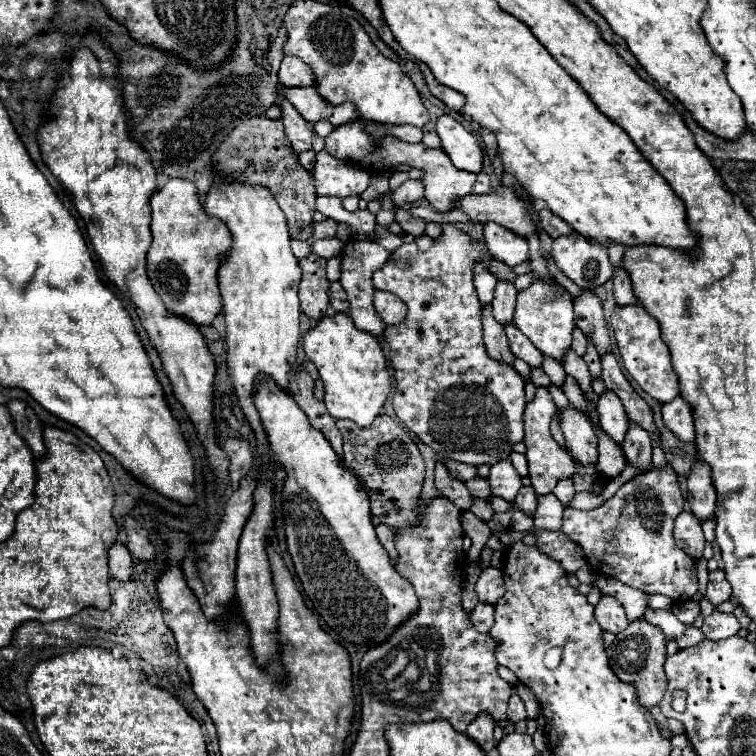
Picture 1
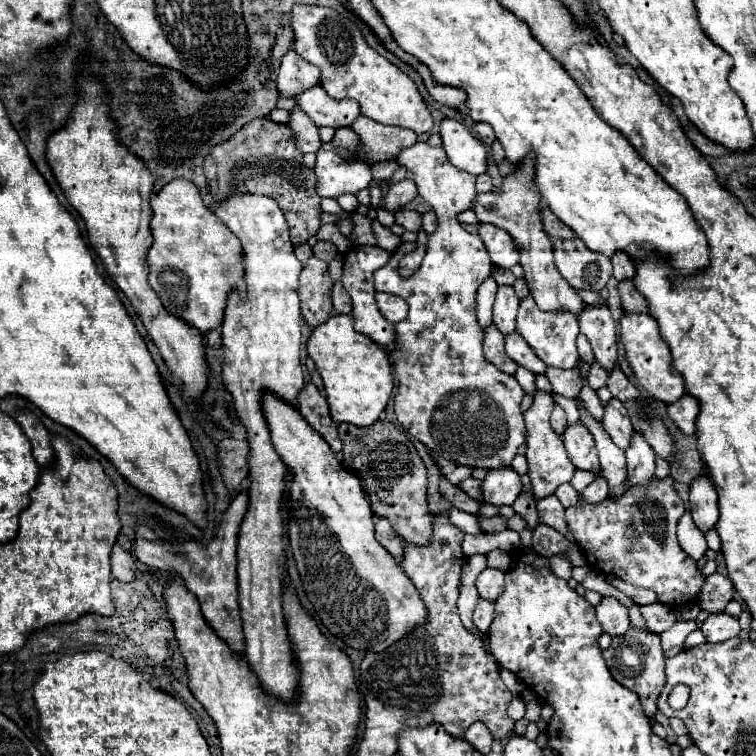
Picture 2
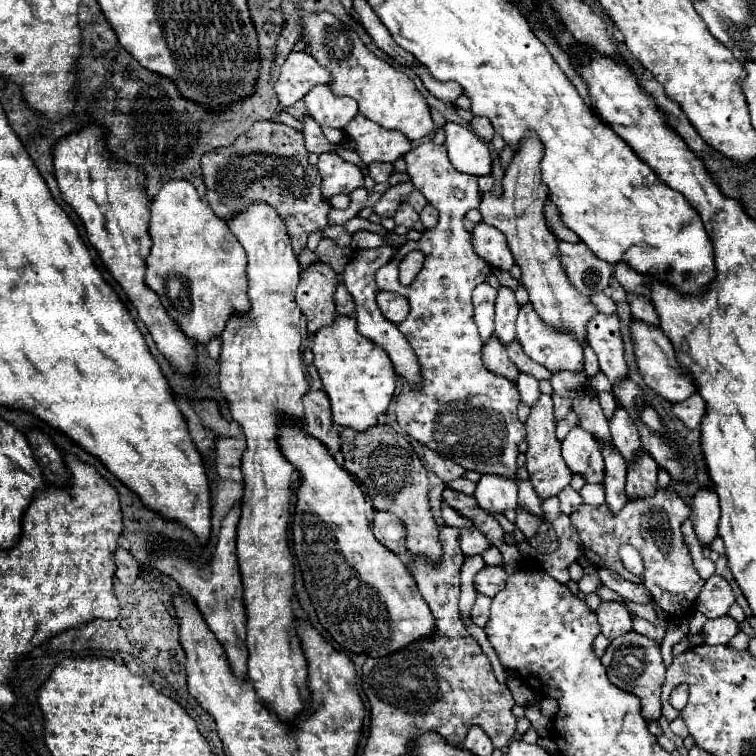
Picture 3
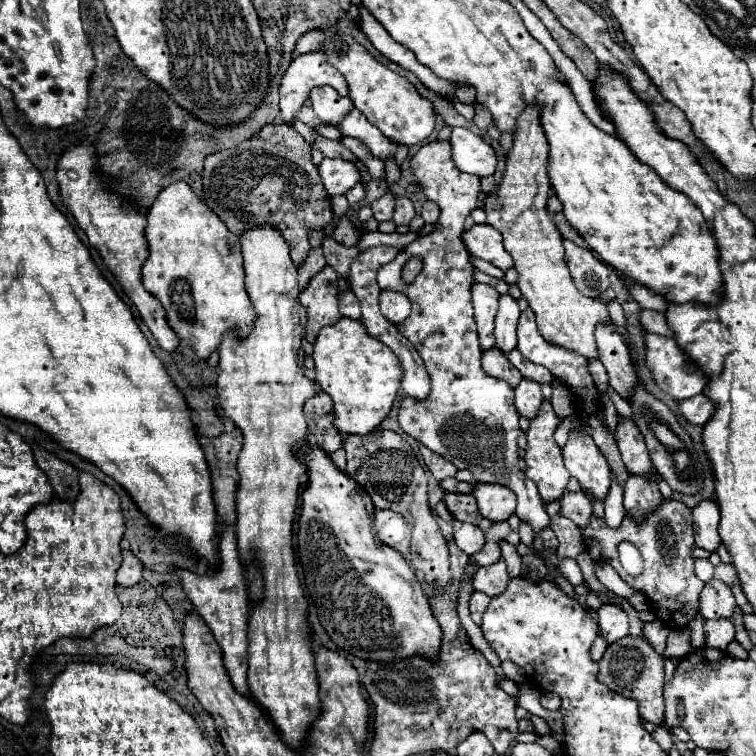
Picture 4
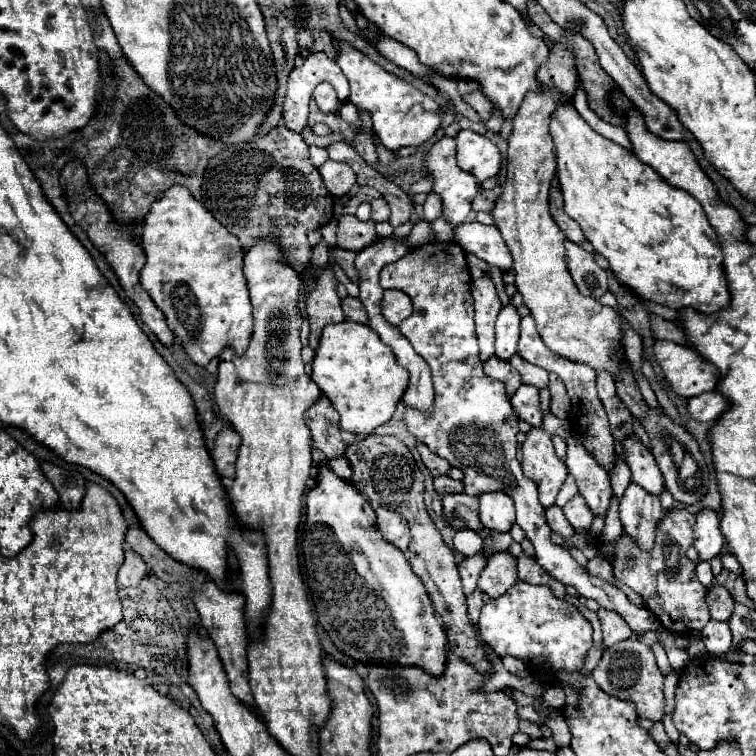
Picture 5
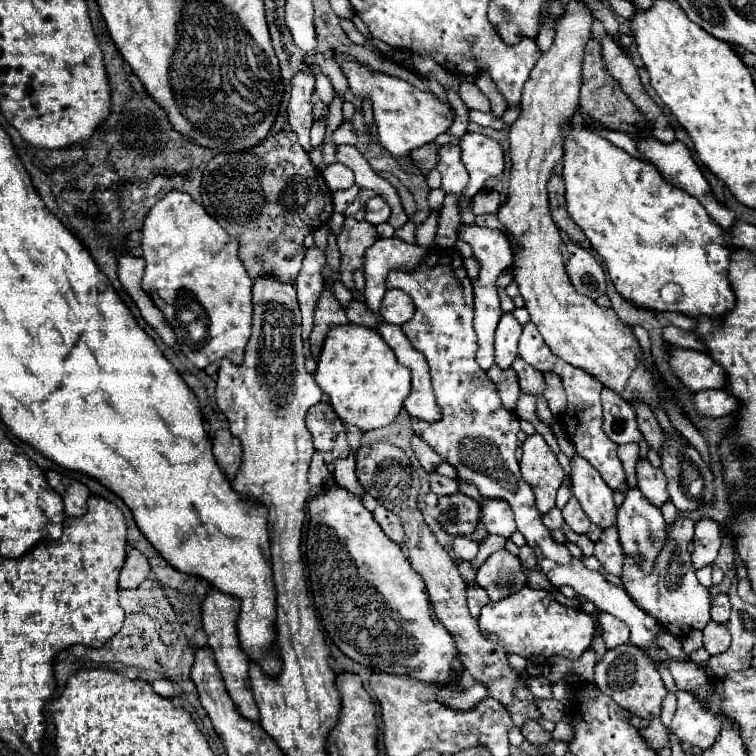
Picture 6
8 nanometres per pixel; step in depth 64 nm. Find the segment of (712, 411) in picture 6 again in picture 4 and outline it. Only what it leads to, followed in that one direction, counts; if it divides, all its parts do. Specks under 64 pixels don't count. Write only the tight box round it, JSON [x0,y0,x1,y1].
[680,394,714,426]

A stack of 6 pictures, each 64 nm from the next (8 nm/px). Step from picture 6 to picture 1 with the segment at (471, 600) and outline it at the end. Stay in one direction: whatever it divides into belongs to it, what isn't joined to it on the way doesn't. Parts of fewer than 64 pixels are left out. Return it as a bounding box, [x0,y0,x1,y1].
[470,602,494,632]

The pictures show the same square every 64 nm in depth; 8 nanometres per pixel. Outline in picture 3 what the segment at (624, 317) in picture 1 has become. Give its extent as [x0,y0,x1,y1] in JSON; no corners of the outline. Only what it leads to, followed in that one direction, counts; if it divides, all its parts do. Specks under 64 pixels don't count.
[630,320,696,404]

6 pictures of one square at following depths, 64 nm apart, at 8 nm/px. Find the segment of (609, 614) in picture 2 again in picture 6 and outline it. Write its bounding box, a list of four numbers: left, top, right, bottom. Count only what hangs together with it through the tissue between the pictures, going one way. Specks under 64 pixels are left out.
[600,612,630,648]

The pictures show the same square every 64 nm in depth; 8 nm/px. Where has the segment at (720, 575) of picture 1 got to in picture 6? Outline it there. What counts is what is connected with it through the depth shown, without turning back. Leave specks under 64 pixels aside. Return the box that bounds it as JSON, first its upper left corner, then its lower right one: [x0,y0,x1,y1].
[712,594,730,624]

